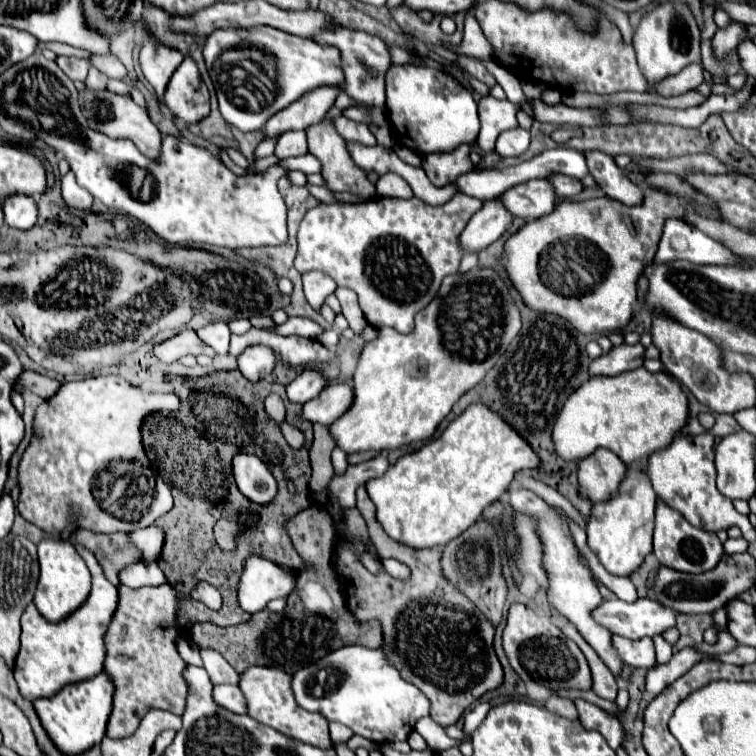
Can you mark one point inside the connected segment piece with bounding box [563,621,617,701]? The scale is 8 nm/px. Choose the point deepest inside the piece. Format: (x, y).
(604, 684)

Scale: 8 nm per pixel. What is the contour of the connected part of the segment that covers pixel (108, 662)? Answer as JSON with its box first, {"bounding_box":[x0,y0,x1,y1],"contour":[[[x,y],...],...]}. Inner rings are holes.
{"bounding_box":[103,585,187,739],"contour":[[[117,585],[119,605],[113,613],[109,627],[105,631],[105,661],[103,671],[109,675],[115,693],[113,693],[113,711],[107,723],[109,739],[123,739],[135,733],[139,721],[147,713],[147,709],[167,709],[177,715],[185,709],[187,685],[183,681],[185,661],[175,651],[175,637],[179,637],[175,609],[177,609],[177,593],[171,585],[157,587],[139,587],[131,589],[125,585]],[[145,663],[145,675],[141,665]]]}

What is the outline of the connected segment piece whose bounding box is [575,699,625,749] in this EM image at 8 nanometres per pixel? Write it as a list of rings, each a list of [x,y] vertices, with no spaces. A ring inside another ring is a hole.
[[[575,699],[575,707],[579,711],[579,721],[585,725],[585,729],[595,729],[595,731],[603,733],[603,737],[611,749],[617,749],[623,743],[623,737],[625,737],[623,725],[613,713],[603,711],[601,707],[597,707],[585,699]]]

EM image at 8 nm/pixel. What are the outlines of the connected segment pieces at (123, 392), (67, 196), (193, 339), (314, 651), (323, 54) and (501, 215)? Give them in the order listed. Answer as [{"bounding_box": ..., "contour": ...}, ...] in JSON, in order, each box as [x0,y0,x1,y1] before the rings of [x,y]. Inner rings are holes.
[{"bounding_box":[19,375,179,535],"contour":[[[117,375],[61,383],[59,391],[37,407],[31,443],[19,461],[19,513],[51,535],[61,535],[71,525],[71,507],[81,509],[75,527],[93,533],[127,533],[153,525],[157,517],[173,507],[171,491],[163,479],[157,473],[145,479],[147,485],[129,479],[129,491],[113,495],[107,477],[113,461],[149,463],[141,447],[139,425],[147,413],[159,409],[179,409],[175,393],[143,393]]]},{"bounding_box":[61,171,93,211],"contour":[[[71,171],[61,179],[61,191],[63,191],[63,199],[69,209],[73,209],[73,211],[91,209],[91,201],[93,201],[91,193],[87,193],[87,189],[77,185],[75,175]]]},{"bounding_box":[155,329,215,363],"contour":[[[185,329],[183,333],[159,343],[159,345],[155,345],[155,355],[165,363],[179,361],[185,355],[195,355],[197,357],[201,353],[205,353],[209,357],[215,357],[215,351],[209,345],[205,345],[195,331],[189,331],[189,329]]]},{"bounding_box":[191,593,381,673],"contour":[[[341,593],[335,597],[333,611],[329,615],[311,613],[297,595],[291,595],[287,599],[287,607],[281,613],[273,613],[265,609],[251,615],[247,623],[241,623],[237,627],[217,627],[213,623],[193,625],[191,637],[199,645],[199,649],[219,651],[237,673],[243,673],[251,665],[267,665],[267,667],[283,669],[285,673],[295,673],[301,667],[307,667],[323,659],[329,653],[329,647],[331,651],[341,649],[345,645],[379,647],[381,629],[379,629],[379,621],[359,623],[347,609]]]},{"bounding_box":[203,25,345,131],"contour":[[[263,25],[263,43],[259,47],[267,49],[271,55],[275,55],[275,81],[267,79],[269,83],[263,83],[263,75],[247,71],[241,63],[223,63],[221,55],[227,49],[239,49],[245,43],[255,41],[251,29],[215,29],[205,43],[203,55],[209,69],[209,75],[213,79],[213,85],[217,89],[219,97],[219,109],[227,123],[237,127],[239,131],[259,131],[265,121],[275,115],[277,111],[285,109],[305,93],[319,89],[319,87],[345,87],[345,73],[341,69],[341,51],[331,45],[319,45],[313,39],[305,39],[299,35],[285,33],[275,27]]]},{"bounding_box":[459,199,513,253],"contour":[[[499,199],[483,203],[483,209],[477,211],[463,233],[459,235],[459,245],[465,253],[477,253],[491,243],[495,243],[511,225],[513,217],[503,209]]]}]

